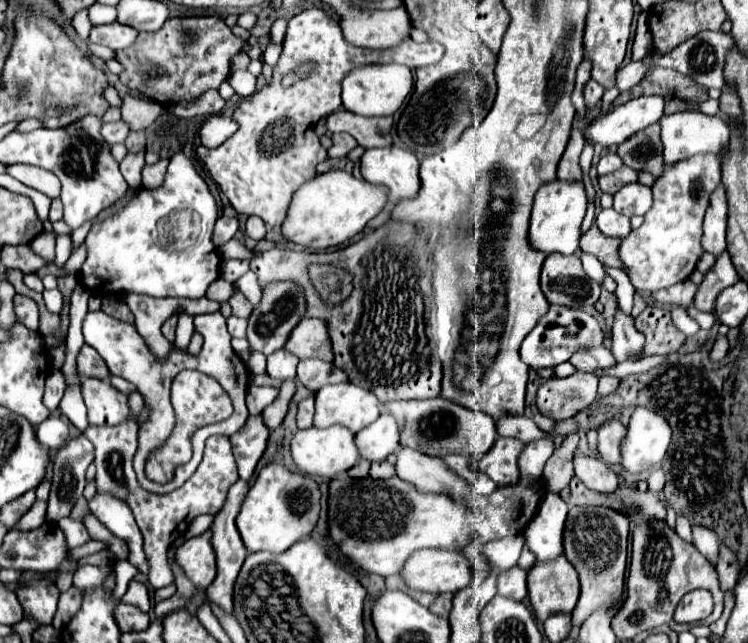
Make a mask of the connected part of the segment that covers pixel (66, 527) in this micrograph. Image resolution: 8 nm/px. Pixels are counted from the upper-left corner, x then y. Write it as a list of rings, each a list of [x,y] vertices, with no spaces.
[[[63,517],[61,521],[57,521],[57,525],[65,533],[65,541],[67,541],[69,549],[75,549],[75,547],[83,545],[85,541],[89,541],[89,533],[81,521],[75,521],[71,517]]]

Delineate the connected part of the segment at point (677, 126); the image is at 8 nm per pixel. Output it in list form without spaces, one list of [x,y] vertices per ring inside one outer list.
[[[683,111],[683,113],[673,113],[673,115],[667,115],[667,117],[661,117],[663,157],[665,157],[667,167],[671,167],[671,165],[675,165],[675,163],[679,163],[687,157],[693,157],[697,153],[713,153],[713,155],[719,157],[729,145],[729,135],[731,135],[729,123],[721,115],[709,117],[709,115],[703,115],[703,113]]]

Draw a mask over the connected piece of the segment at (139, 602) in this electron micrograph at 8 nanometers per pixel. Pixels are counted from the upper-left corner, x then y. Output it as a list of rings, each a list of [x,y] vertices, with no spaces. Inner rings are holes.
[[[131,581],[129,583],[129,589],[127,593],[121,597],[123,603],[129,603],[129,605],[135,605],[139,607],[141,611],[149,611],[149,593],[147,593],[147,587],[139,581]]]

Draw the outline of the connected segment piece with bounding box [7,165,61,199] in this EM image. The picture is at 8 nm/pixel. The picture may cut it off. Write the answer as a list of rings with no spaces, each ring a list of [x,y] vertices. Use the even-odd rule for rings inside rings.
[[[11,165],[7,169],[9,175],[13,175],[15,179],[19,179],[23,185],[31,187],[31,189],[37,189],[41,193],[45,193],[47,197],[51,199],[57,199],[59,197],[59,189],[61,189],[61,183],[57,181],[57,177],[47,171],[47,169],[41,169],[41,167],[33,167],[33,165]]]

